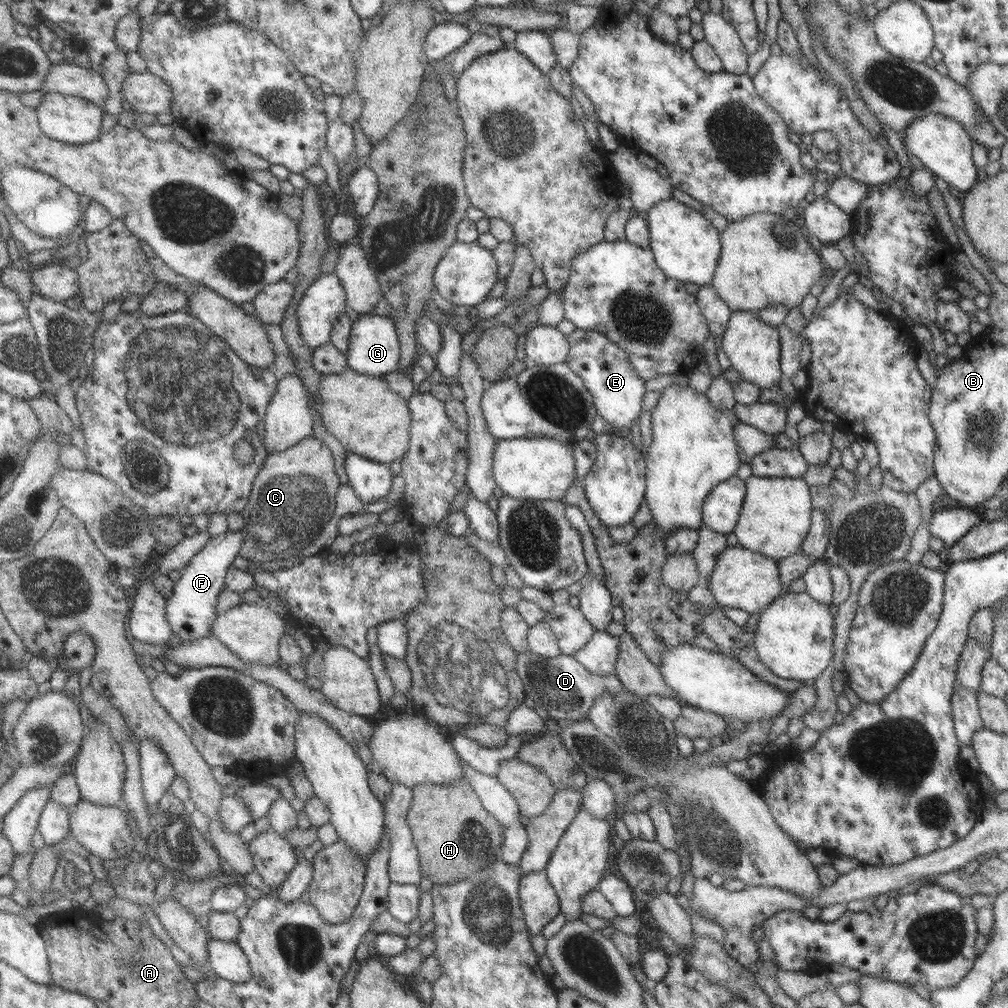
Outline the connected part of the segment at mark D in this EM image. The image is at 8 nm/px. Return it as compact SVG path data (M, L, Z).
M529 648L529 650L517 654L517 666L519 676L523 678L528 701L542 706L550 717L557 720L567 718L567 720L578 722L586 718L588 708L591 708L593 700L599 698L601 694L624 692L623 685L617 679L616 673L605 676L593 674L575 656L563 652L556 658L547 658Z

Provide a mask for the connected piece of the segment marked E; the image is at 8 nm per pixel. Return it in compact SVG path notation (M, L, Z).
M576 328L568 334L570 353L566 363L585 380L587 390L593 395L598 415L615 428L629 428L641 414L644 381L631 365L629 355L606 337L601 331Z

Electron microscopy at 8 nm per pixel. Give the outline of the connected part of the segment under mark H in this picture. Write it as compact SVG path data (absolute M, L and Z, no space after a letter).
M469 782L459 784L425 784L414 788L414 800L408 814L415 842L421 857L421 866L424 876L433 880L434 884L457 884L473 876L477 870L487 868L502 856L503 825L499 819L488 811L482 803L482 798Z

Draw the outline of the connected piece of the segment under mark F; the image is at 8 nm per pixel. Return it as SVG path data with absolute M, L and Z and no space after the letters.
M242 530L227 531L212 537L210 542L181 571L180 579L175 583L173 595L167 600L167 620L171 622L176 641L198 640L212 636L212 628L220 615L219 600L226 586L226 578L235 557L242 554L246 537Z

